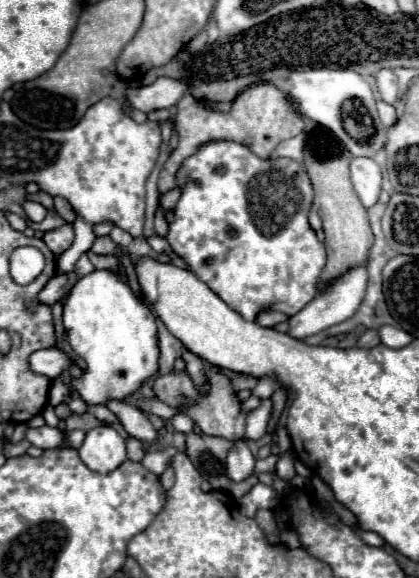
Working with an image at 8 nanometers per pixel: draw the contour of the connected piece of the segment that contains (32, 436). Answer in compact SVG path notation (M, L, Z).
M41 426L41 428L27 428L25 440L29 440L33 446L47 450L47 448L59 448L65 442L65 436L59 428Z

